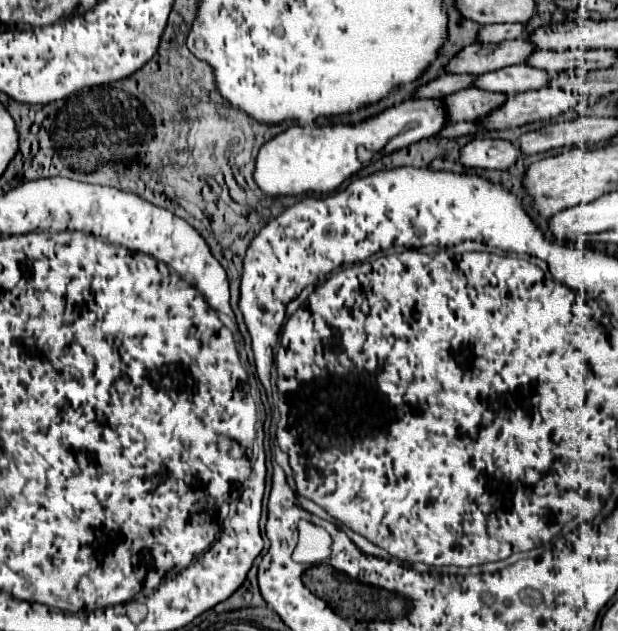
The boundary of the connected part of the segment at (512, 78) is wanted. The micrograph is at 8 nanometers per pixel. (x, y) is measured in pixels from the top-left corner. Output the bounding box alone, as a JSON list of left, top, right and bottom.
[474,66,550,94]

